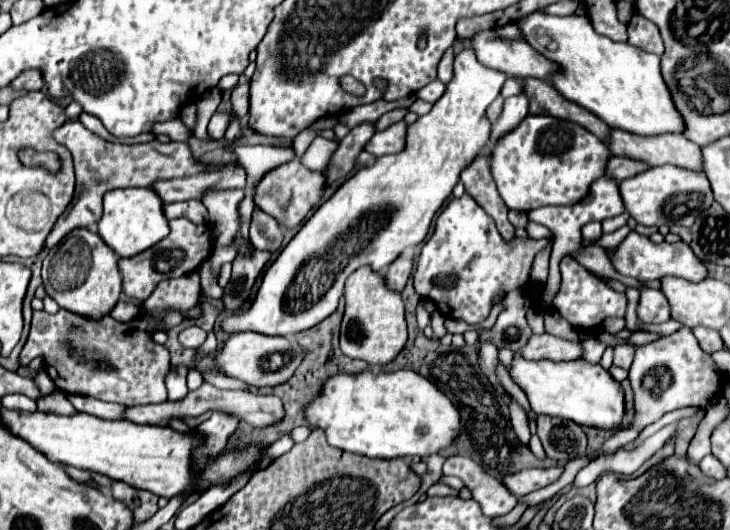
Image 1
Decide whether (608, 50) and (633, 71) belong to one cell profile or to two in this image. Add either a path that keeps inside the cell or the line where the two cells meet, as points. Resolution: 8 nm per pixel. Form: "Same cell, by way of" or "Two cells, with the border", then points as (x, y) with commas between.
Same cell, by way of (619, 63)

